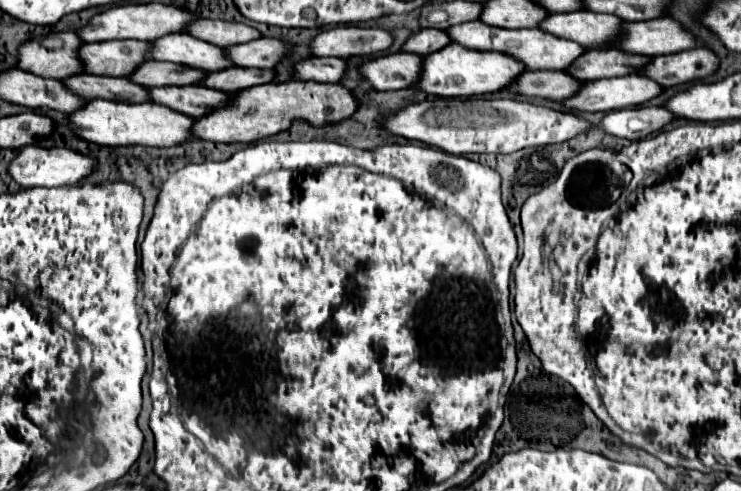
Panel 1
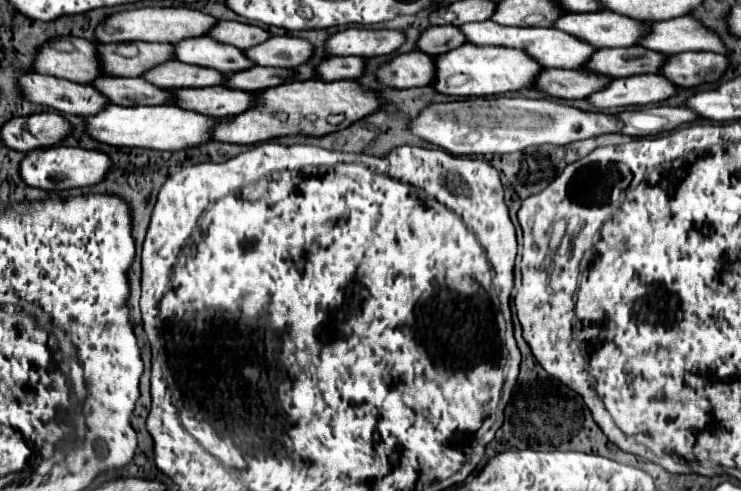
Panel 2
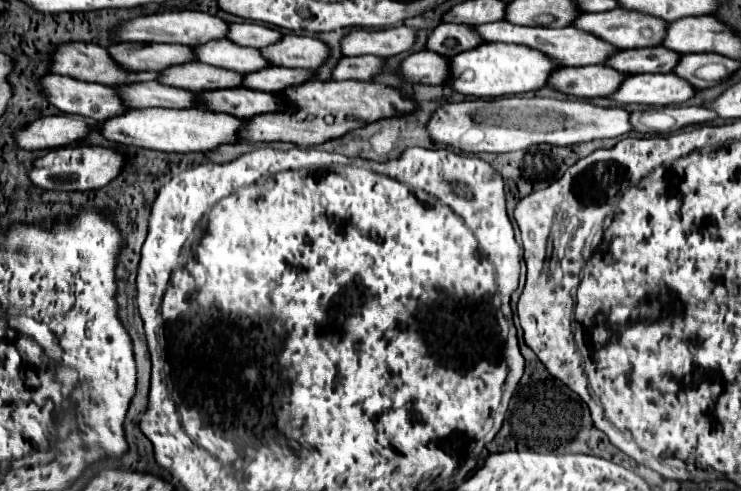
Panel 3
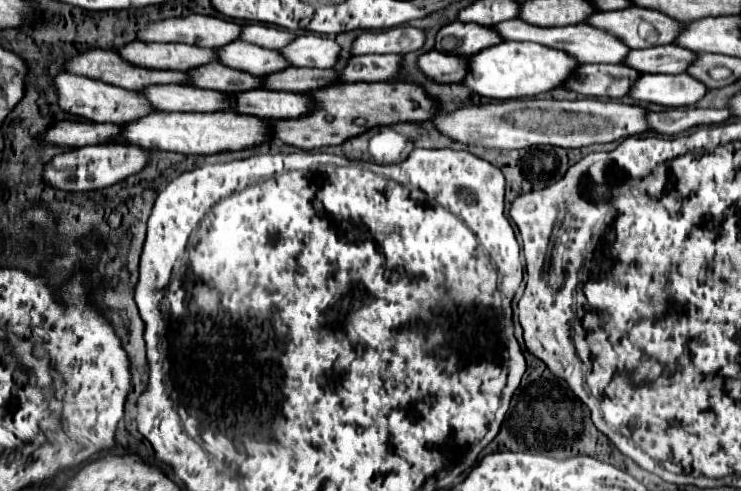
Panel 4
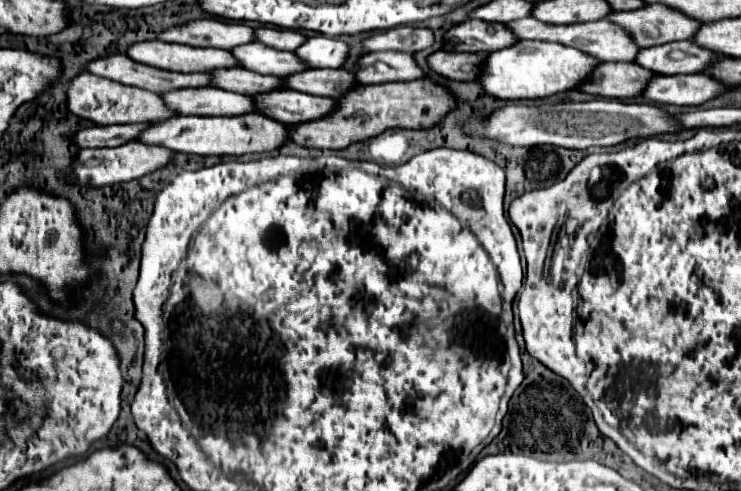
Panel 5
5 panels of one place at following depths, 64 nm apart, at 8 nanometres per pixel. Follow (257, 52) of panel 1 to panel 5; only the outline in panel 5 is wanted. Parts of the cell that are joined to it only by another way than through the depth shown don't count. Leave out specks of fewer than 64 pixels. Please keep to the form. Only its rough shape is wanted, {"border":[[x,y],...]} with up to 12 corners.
{"border":[[312,36],[296,48],[308,68],[340,68],[348,46]]}

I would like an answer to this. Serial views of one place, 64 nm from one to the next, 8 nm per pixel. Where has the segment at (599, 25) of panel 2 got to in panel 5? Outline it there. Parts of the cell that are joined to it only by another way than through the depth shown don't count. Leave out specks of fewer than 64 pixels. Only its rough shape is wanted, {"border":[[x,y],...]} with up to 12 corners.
{"border":[[666,6],[612,12],[640,48],[688,40],[700,22]]}

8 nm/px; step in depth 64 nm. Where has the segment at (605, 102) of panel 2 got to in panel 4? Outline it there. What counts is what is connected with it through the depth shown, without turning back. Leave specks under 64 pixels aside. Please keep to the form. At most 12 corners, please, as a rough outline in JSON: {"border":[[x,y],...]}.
{"border":[[642,74],[628,98],[692,106],[706,86],[688,74]]}

